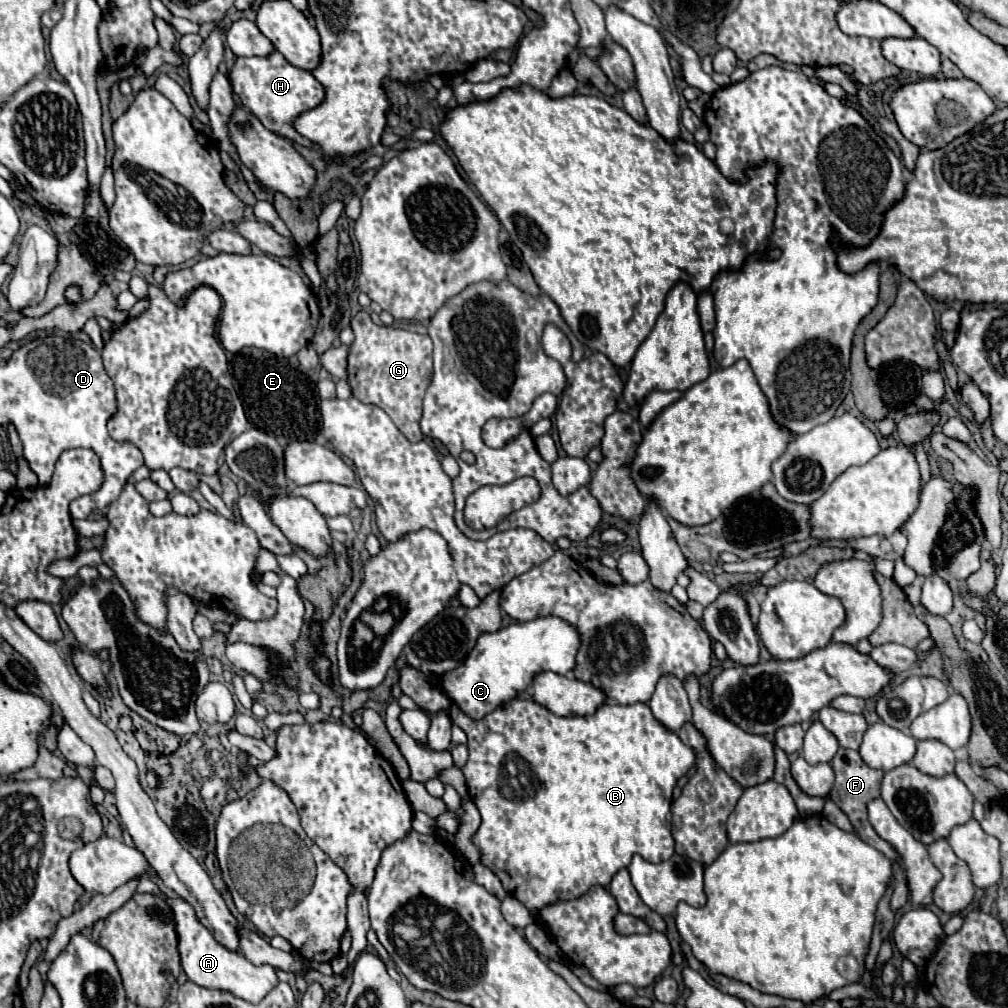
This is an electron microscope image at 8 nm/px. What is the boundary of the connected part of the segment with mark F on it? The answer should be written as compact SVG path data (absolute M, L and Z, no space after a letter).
M839 748L839 752L835 754L835 758L831 760L831 768L835 770L835 786L833 790L829 792L829 798L849 816L853 828L855 828L855 834L857 838L861 838L863 842L871 844L873 848L881 850L881 854L885 858L889 858L891 862L899 862L899 854L897 850L885 842L883 838L877 836L877 832L871 828L869 820L867 820L867 804L875 798L879 798L879 784L883 780L883 770L875 770L875 768L869 768L867 764L863 764L863 758L859 756L857 750L847 750L847 748Z

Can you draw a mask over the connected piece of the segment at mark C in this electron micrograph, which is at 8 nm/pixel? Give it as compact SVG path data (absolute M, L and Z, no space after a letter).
M557 616L515 622L493 634L481 634L465 664L451 672L443 672L437 678L437 686L453 704L461 708L463 714L471 716L473 720L481 720L487 716L487 712L503 708L507 700L513 700L519 692L527 690L539 672L551 670L555 674L567 674L573 670L577 650L577 630Z

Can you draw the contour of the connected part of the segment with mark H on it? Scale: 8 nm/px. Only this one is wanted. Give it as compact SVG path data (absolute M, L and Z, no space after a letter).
M271 52L269 56L253 56L253 58L237 58L233 68L229 70L229 82L239 100L261 120L261 124L287 138L289 142L297 142L309 150L319 150L319 146L305 136L295 132L295 118L307 110L317 108L325 100L325 88L315 80L315 76L307 70L301 70L289 64L281 52Z

